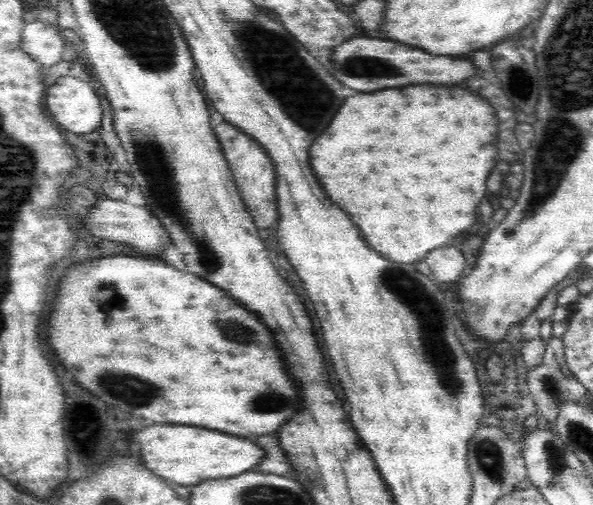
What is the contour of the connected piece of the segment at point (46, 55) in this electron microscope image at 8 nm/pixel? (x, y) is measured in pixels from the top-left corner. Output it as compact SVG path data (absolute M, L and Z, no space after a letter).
M34 21L21 31L20 49L34 61L40 61L44 68L57 65L66 52L66 40L60 27L54 23Z

